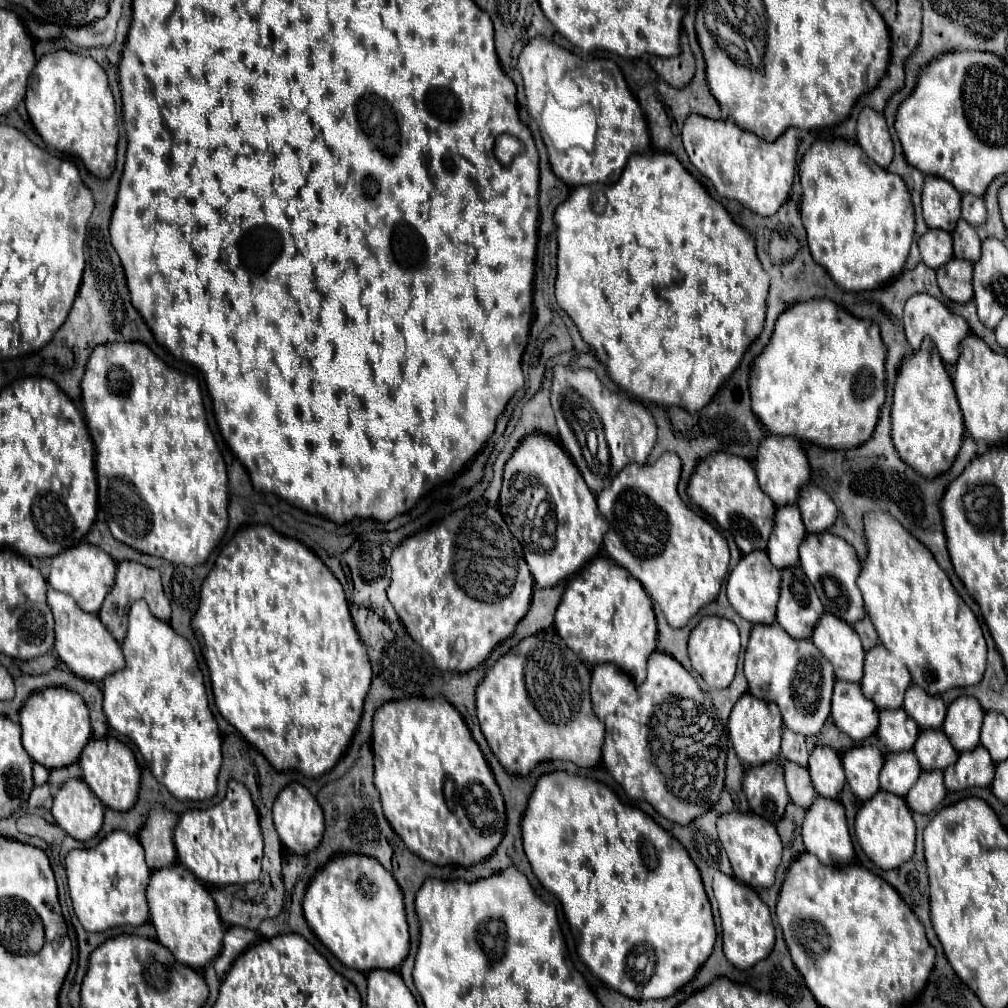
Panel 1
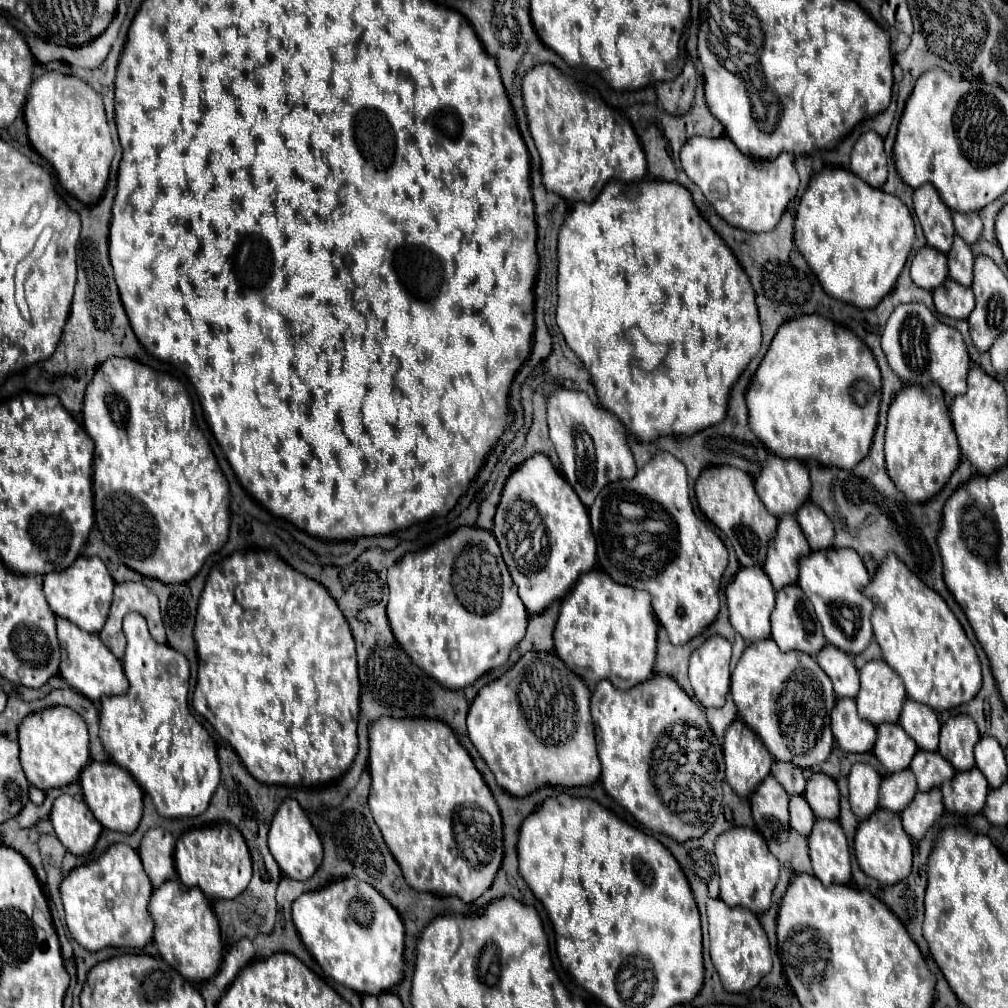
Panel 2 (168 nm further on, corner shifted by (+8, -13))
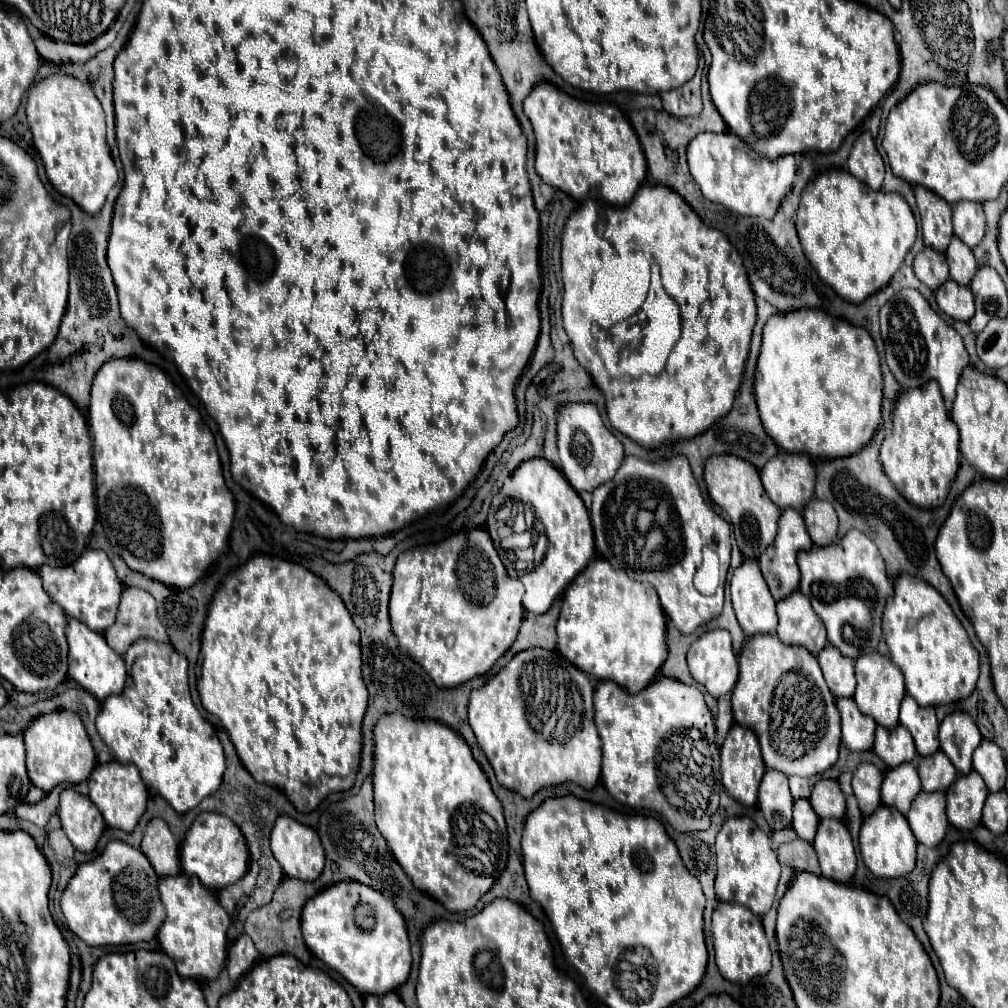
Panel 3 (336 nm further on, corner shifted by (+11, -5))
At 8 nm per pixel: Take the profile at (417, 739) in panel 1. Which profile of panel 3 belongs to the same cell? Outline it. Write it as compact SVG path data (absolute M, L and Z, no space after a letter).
M398 712L378 720L374 748L374 804L376 824L390 852L414 886L450 912L464 912L492 888L508 862L508 832L502 804L474 760L464 738L436 720L410 720Z

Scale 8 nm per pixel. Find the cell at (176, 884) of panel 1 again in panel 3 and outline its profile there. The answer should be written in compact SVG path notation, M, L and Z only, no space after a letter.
M188 874L160 878L160 898L166 908L166 922L158 932L162 950L176 962L182 978L216 980L226 964L226 932L230 918L216 900L216 894Z

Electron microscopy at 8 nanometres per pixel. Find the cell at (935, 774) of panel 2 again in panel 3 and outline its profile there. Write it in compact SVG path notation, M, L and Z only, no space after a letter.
M936 752L930 758L920 758L918 772L924 792L946 792L946 788L958 778L952 762L942 752Z

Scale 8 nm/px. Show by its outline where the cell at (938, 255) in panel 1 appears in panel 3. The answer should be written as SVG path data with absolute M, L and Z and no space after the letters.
M924 248L914 258L914 274L920 282L924 282L930 290L938 290L948 280L948 266L946 256L938 254L930 248Z

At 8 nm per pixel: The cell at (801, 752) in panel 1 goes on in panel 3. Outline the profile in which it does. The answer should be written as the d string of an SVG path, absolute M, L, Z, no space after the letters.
M790 776L790 790L792 790L792 796L798 800L798 798L804 798L808 800L810 798L810 782L806 778L800 778L800 776Z

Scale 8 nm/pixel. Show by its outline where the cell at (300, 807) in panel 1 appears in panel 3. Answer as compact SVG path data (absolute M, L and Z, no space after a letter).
M288 816L278 818L270 836L270 848L284 874L298 880L316 880L324 868L324 848L316 830L294 822Z

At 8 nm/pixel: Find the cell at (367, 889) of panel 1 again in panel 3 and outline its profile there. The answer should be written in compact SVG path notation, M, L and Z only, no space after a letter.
M340 882L322 890L320 894L316 894L316 898L310 898L310 902L302 910L302 936L312 954L316 954L324 964L334 968L336 972L340 972L364 996L382 996L394 992L410 976L412 954L402 914L398 914L390 898L360 882Z

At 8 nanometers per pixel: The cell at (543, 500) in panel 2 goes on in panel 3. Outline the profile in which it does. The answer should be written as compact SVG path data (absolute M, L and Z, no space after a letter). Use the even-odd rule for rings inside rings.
M542 458L522 462L522 466L506 478L502 490L492 500L486 530L490 532L508 574L524 584L526 594L522 604L532 614L548 612L552 602L578 576L578 570L586 568L586 562L594 556L592 524L582 498L570 482ZM514 502L522 504L526 522L534 524L530 530L532 542L526 550L506 546L506 540L510 542L510 536L514 536Z

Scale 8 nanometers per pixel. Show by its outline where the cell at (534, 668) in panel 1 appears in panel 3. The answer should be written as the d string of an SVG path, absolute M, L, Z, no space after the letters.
M530 648L518 652L486 686L472 690L468 704L468 722L476 734L480 748L496 772L496 780L518 792L522 798L532 798L540 788L574 782L592 790L600 778L600 736L594 724L594 686L582 670L566 662L552 650Z

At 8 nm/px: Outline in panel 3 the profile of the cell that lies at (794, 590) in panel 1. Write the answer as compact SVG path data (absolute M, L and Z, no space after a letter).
M794 592L776 604L778 610L778 638L782 644L804 646L814 656L826 646L826 628L802 592Z

